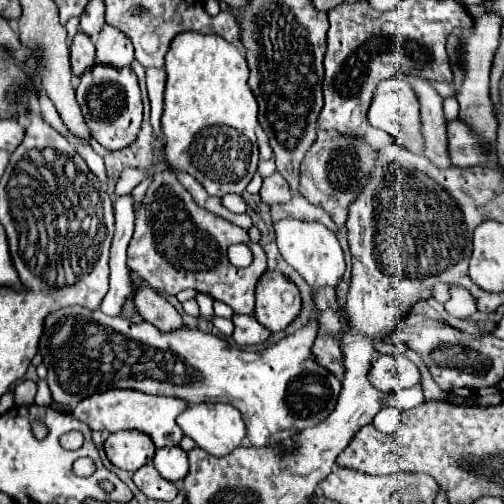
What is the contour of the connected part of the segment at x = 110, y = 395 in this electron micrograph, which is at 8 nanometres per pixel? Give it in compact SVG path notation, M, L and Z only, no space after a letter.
M109 390L109 392L101 392L97 396L89 396L81 400L73 410L73 416L85 422L91 430L99 430L99 432L111 434L119 430L141 430L153 438L157 448L163 448L163 446L179 444L179 440L183 438L175 418L185 408L187 404L183 400L169 398L169 396L151 396L151 394L133 392L133 390Z

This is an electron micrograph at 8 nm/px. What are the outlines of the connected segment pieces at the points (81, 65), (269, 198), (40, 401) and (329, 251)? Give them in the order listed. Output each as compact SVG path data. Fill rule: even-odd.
M79 32L71 44L71 72L81 76L95 64L95 44L89 36Z
M275 172L267 178L263 178L263 188L261 188L261 200L265 204L273 204L273 202L289 202L291 200L291 192L289 192L289 184L285 182L285 178Z
M39 380L37 382L37 393L34 404L38 406L50 406L51 402L53 402L53 399L46 380Z
M283 218L279 222L273 222L275 236L277 236L277 248L287 264L291 264L311 288L319 286L337 286L337 280L345 272L345 260L343 250L337 242L337 236L321 222L305 222L305 220L293 220Z

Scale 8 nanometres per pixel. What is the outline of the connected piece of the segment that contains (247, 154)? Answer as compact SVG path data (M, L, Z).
M181 32L173 38L173 44L169 46L169 52L165 56L165 72L167 72L167 84L165 84L165 104L161 114L161 132L165 136L165 154L173 170L189 172L195 176L213 176L207 180L207 192L211 196L225 196L225 194L241 194L243 190L233 190L235 184L241 188L241 178L245 180L245 186L249 184L249 176L257 172L259 162L259 150L257 150L257 100L253 92L247 86L247 64L241 50L227 40L221 40L219 36L205 36L197 32Z

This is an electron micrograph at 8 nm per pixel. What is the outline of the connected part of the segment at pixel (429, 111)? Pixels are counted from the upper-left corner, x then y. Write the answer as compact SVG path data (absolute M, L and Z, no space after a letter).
M401 72L397 74L397 78L405 80L413 88L421 104L421 132L425 138L423 156L427 156L439 168L451 166L447 158L447 136L445 136L447 120L443 116L443 98L437 94L437 90L431 86L429 80Z

